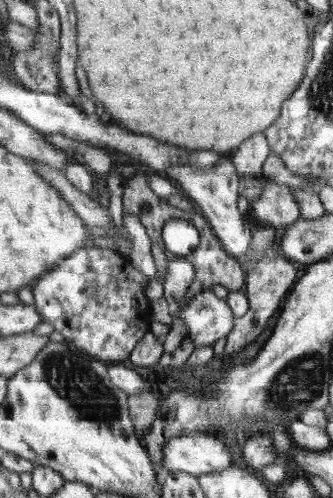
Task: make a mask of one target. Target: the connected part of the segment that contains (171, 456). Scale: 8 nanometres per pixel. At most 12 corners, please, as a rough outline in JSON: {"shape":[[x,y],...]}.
{"shape":[[213,435],[171,438],[164,474],[200,477],[231,468],[233,452]]}

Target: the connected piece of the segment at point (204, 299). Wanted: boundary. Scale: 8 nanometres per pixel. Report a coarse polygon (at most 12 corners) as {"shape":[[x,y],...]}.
{"shape":[[213,288],[195,296],[185,310],[194,348],[228,338],[236,317]]}

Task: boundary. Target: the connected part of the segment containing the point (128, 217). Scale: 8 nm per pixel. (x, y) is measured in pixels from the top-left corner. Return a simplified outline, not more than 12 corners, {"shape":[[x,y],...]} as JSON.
{"shape":[[124,213],[134,240],[131,264],[147,278],[157,274],[152,238],[136,214]]}

